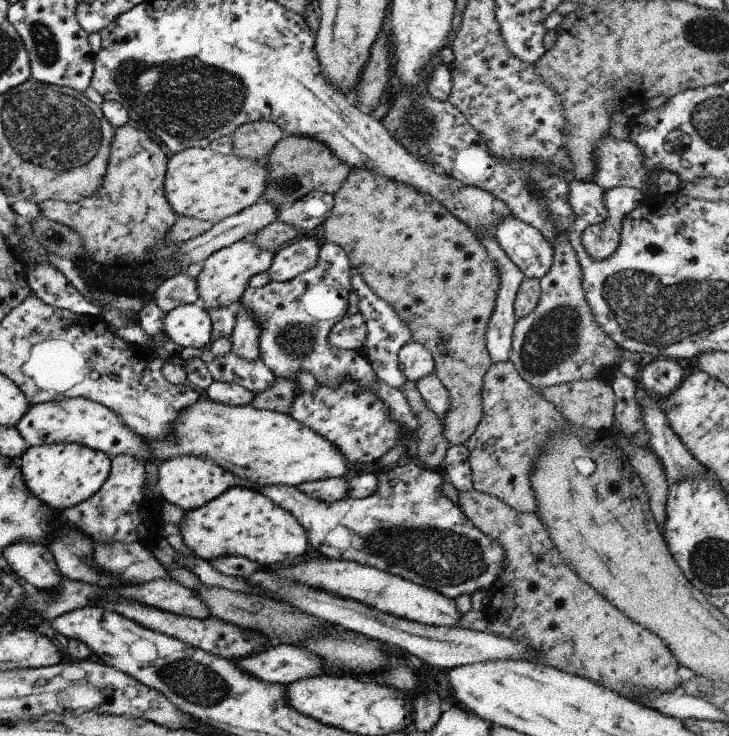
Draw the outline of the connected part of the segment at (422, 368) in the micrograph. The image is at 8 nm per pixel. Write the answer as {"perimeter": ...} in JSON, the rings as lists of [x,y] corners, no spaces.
{"perimeter":[[[410,341],[404,344],[398,352],[398,362],[403,367],[406,381],[418,382],[428,374],[434,373],[434,360],[432,354],[422,344]]]}

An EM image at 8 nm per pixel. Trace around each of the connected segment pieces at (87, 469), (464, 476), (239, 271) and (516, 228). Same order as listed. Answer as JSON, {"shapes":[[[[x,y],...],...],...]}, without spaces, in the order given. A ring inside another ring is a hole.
{"shapes":[[[[50,443],[28,448],[18,458],[18,467],[26,487],[42,503],[64,512],[89,500],[100,490],[111,472],[111,459],[104,452],[75,443]]],[[[450,445],[441,467],[446,481],[452,483],[459,491],[473,489],[469,451],[463,445]]],[[[252,238],[243,239],[218,250],[204,261],[204,268],[197,277],[198,294],[200,294],[199,304],[206,311],[210,308],[220,308],[220,306],[233,307],[249,288],[250,278],[270,269],[274,256],[276,256],[275,251],[264,250],[262,246],[256,246]]],[[[513,215],[498,220],[494,237],[526,278],[542,279],[552,267],[554,252],[548,240]]]]}

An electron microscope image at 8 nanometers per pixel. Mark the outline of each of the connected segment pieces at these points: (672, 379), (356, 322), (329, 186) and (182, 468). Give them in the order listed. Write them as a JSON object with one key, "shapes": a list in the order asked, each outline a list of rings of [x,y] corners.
{"shapes":[[[[656,358],[640,369],[637,381],[642,391],[652,390],[661,398],[669,399],[682,385],[684,370],[674,359]]],[[[362,314],[340,315],[340,322],[332,326],[328,334],[328,344],[340,350],[361,350],[368,335]]],[[[302,134],[286,135],[265,160],[268,174],[262,200],[278,204],[278,207],[292,205],[314,191],[333,196],[353,170],[344,160],[334,156],[334,150],[324,142]]],[[[174,456],[159,463],[158,482],[156,482],[163,500],[184,512],[192,512],[205,506],[208,502],[218,498],[239,485],[238,479],[230,470],[224,470],[216,462],[198,456]]]]}

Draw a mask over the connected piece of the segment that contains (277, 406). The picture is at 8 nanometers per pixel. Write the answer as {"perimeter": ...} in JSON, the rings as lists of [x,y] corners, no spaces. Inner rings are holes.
{"perimeter":[[[277,377],[276,382],[264,392],[254,393],[251,406],[256,409],[277,411],[290,415],[290,406],[300,393],[299,385],[290,378]]]}

